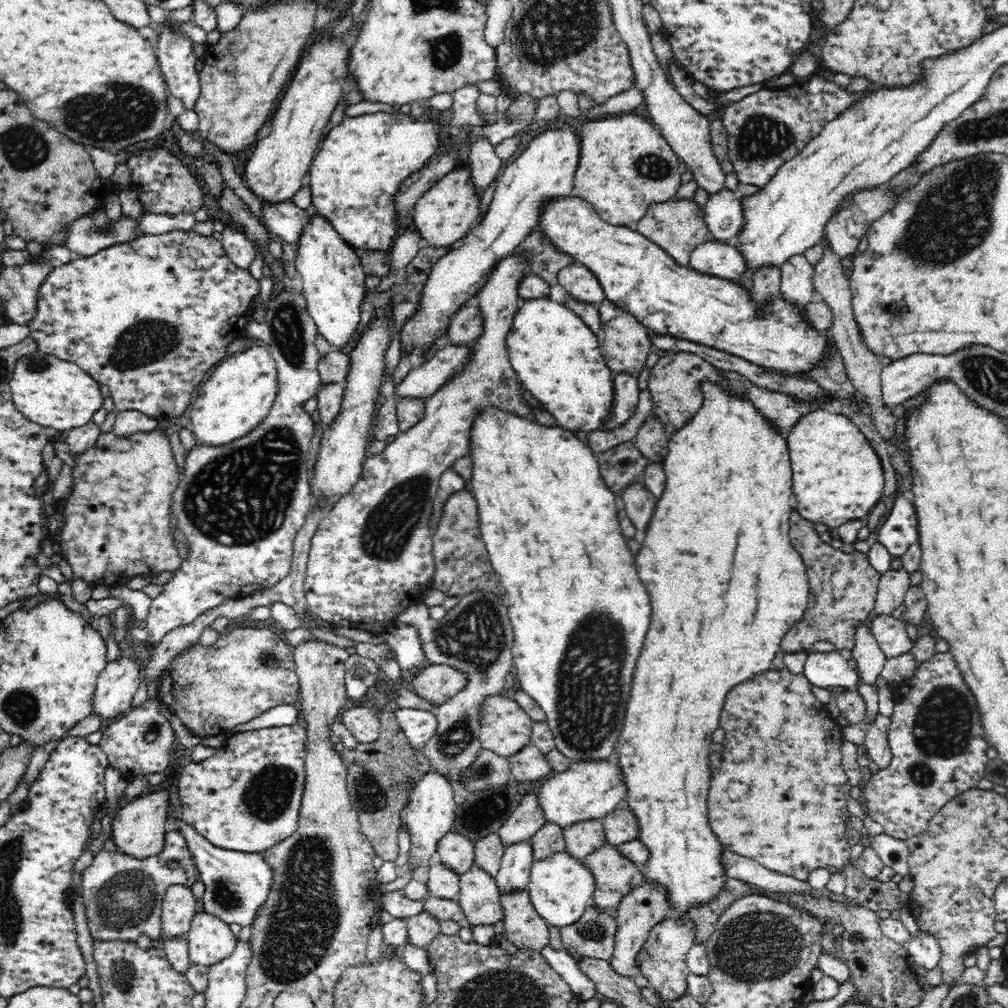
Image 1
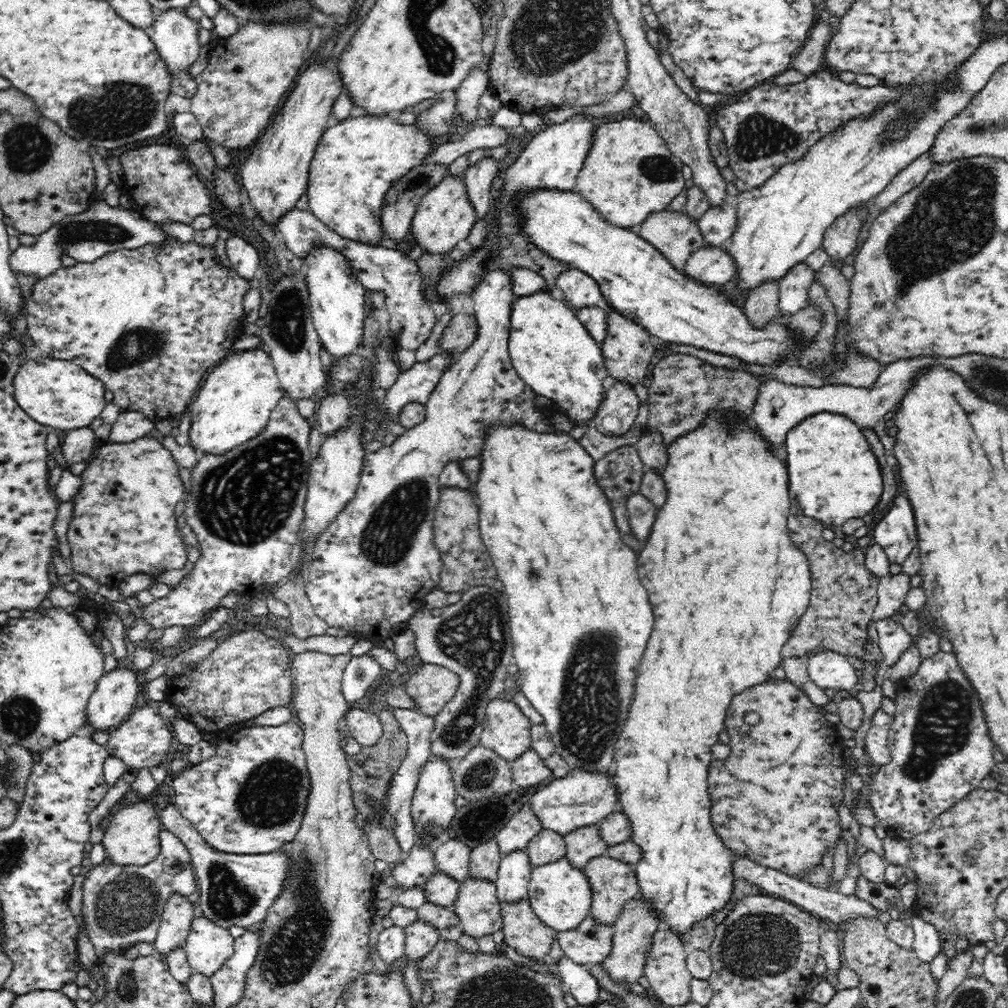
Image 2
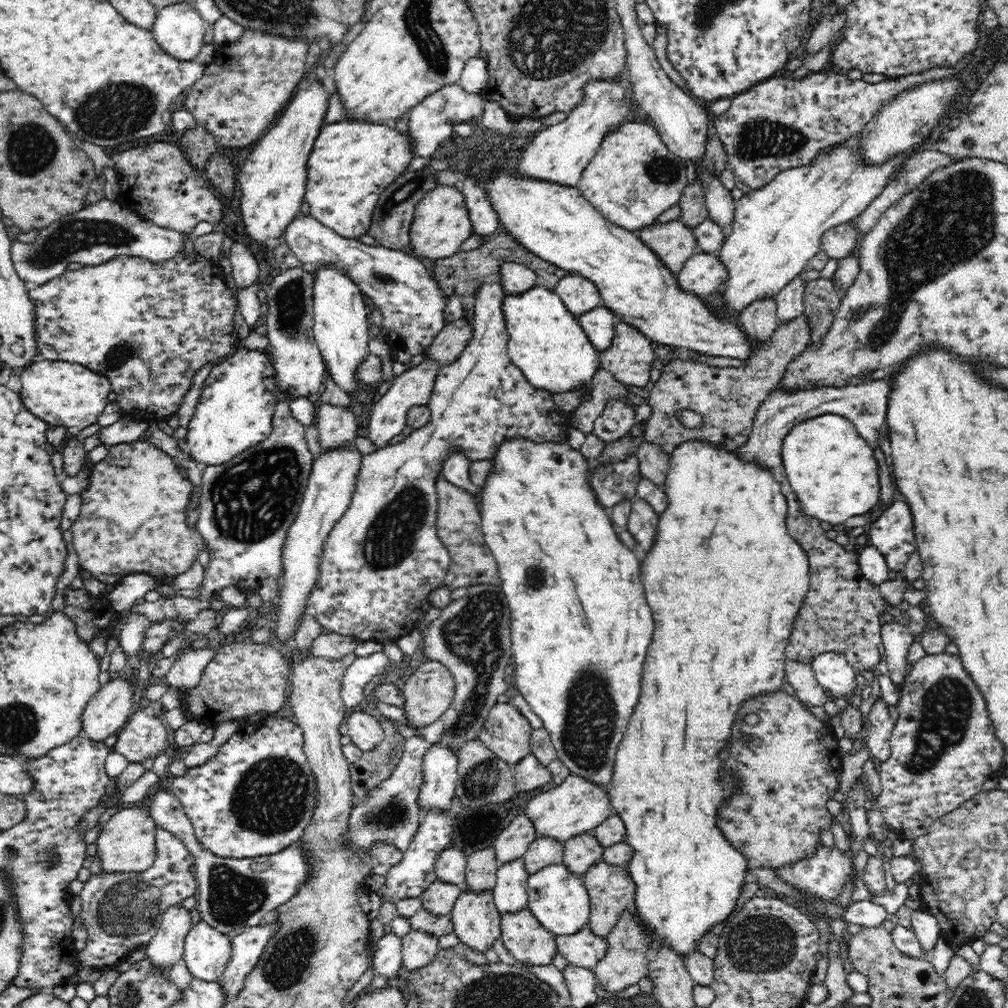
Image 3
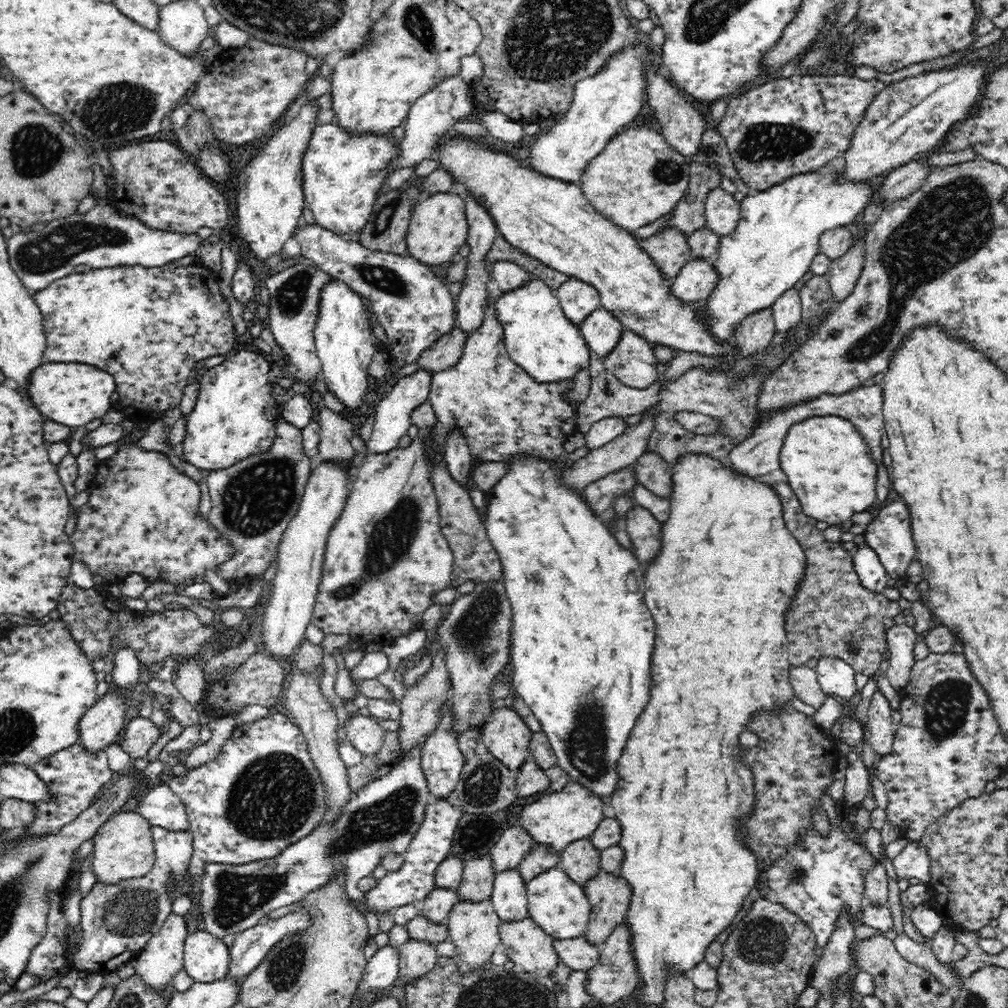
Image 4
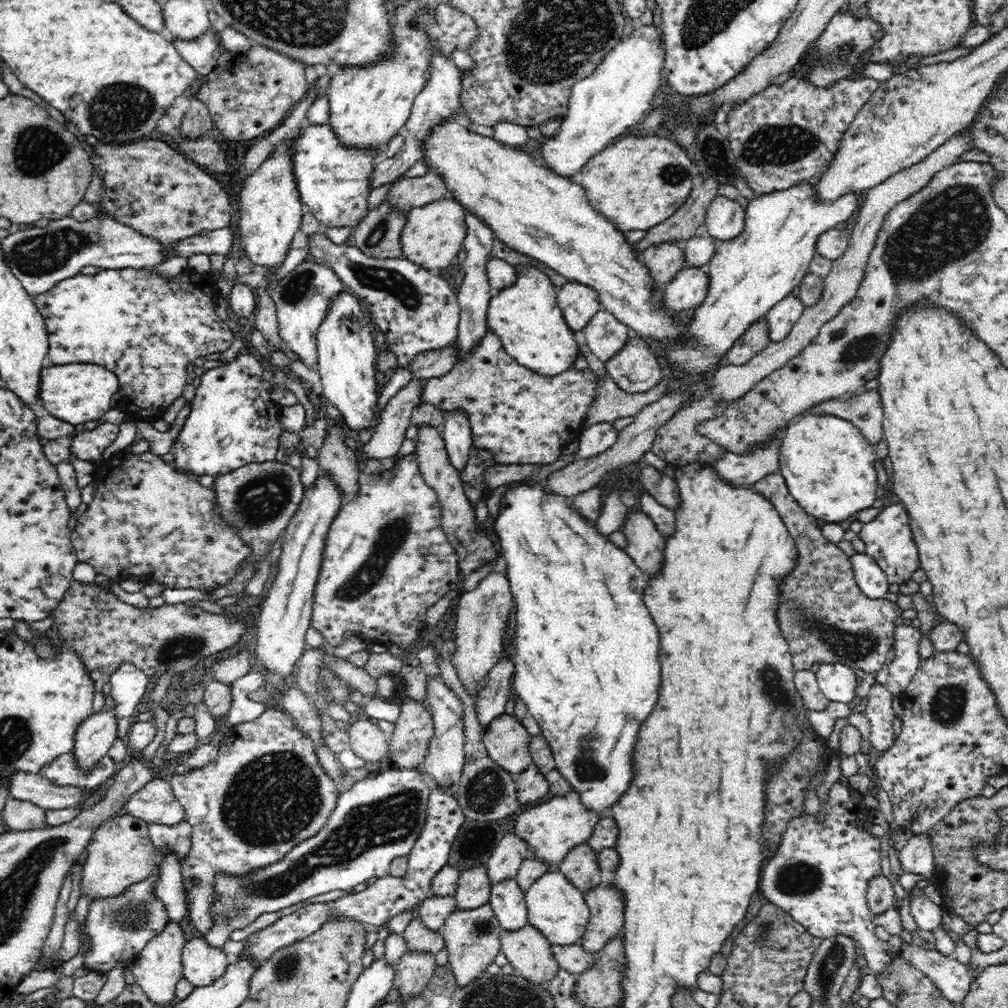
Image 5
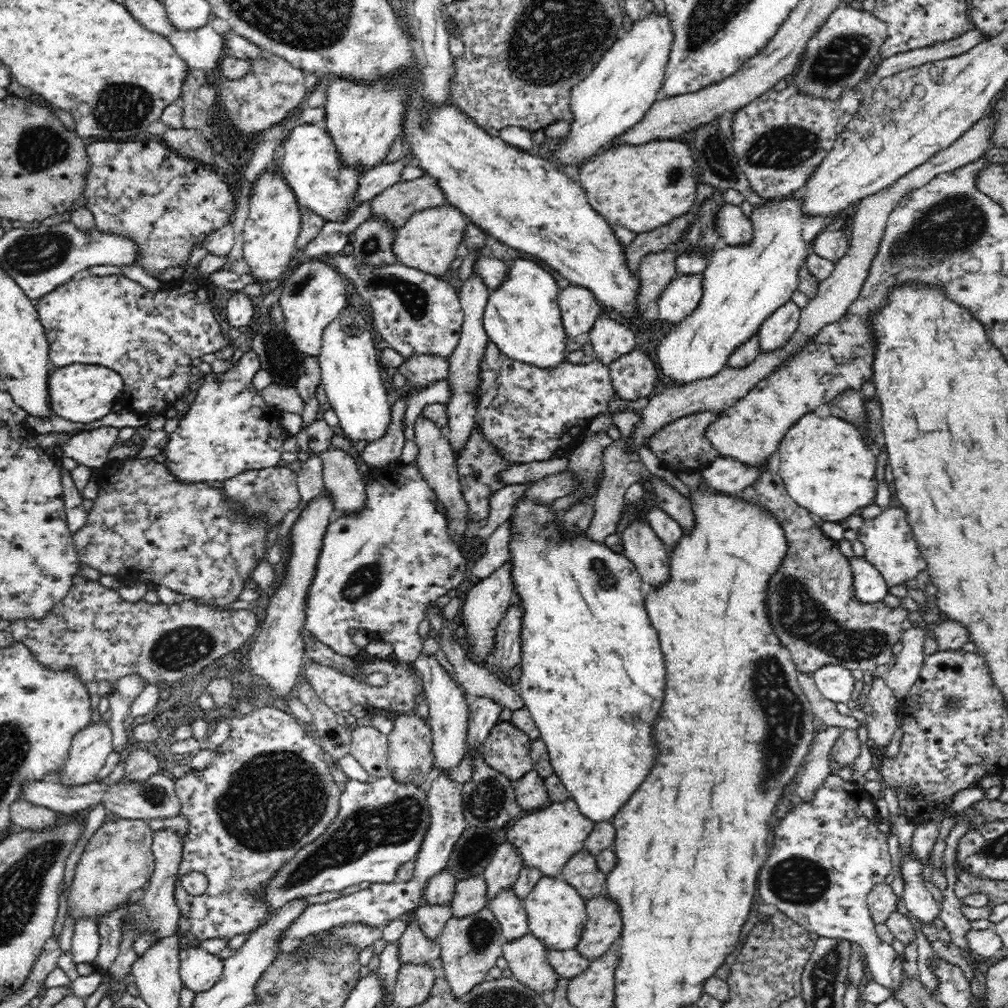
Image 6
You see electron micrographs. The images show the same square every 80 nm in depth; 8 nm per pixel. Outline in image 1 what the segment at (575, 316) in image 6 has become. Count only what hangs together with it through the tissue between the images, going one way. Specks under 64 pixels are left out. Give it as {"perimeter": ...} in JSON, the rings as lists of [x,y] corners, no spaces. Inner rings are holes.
{"perimeter":[[[573,263],[562,268],[557,274],[557,282],[575,300],[596,305],[605,299],[599,278],[596,278],[592,270],[584,267],[584,265]]]}

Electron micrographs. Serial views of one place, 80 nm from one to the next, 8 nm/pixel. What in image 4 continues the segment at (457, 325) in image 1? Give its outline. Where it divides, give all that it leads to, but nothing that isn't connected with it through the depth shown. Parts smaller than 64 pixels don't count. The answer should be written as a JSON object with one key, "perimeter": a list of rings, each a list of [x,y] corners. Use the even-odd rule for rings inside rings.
{"perimeter":[[[454,327],[448,334],[438,338],[418,358],[418,368],[423,368],[433,375],[442,369],[448,369],[462,356],[466,339],[469,337],[460,327]]]}

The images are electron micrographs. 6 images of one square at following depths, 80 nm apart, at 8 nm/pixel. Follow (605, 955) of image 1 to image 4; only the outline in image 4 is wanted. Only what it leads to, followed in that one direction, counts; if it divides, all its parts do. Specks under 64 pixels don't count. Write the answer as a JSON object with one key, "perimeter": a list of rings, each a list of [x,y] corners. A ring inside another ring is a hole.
{"perimeter":[[[584,934],[566,940],[554,939],[558,958],[571,970],[588,970],[600,958],[600,946],[590,944]]]}

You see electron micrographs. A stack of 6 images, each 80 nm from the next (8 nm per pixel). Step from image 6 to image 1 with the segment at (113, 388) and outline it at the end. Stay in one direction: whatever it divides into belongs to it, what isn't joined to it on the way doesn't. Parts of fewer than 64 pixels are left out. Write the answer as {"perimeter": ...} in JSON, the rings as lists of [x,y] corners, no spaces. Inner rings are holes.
{"perimeter":[[[39,350],[18,358],[9,389],[12,392],[11,402],[20,414],[40,426],[55,428],[62,434],[92,421],[92,416],[102,408],[105,399],[97,380],[76,363],[44,354]]]}

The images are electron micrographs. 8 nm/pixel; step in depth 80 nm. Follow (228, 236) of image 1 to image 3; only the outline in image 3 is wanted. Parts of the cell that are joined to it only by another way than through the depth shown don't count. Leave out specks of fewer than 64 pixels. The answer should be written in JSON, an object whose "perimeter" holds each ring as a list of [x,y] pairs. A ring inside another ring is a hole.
{"perimeter":[[[234,242],[231,246],[229,260],[232,262],[232,278],[237,290],[251,288],[257,282],[260,266],[252,251],[242,243]]]}

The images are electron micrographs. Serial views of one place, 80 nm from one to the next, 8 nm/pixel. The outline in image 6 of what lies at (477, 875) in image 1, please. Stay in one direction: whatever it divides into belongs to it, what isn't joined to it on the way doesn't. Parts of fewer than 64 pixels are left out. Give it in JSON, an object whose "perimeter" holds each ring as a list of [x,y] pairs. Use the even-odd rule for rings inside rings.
{"perimeter":[[[488,906],[476,914],[470,914],[464,918],[452,916],[447,920],[446,926],[438,938],[439,956],[442,959],[445,979],[451,986],[451,993],[455,998],[468,994],[472,988],[476,988],[476,985],[489,978],[490,968],[496,966],[498,956],[503,956],[503,942],[499,922]]]}

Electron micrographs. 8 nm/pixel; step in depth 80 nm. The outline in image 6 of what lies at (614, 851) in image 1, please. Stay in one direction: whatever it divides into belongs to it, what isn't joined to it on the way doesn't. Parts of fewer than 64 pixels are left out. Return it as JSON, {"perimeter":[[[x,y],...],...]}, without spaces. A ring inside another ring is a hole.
{"perimeter":[[[607,894],[586,900],[585,907],[587,923],[576,949],[584,958],[592,961],[604,956],[617,944],[623,922],[618,905]]]}

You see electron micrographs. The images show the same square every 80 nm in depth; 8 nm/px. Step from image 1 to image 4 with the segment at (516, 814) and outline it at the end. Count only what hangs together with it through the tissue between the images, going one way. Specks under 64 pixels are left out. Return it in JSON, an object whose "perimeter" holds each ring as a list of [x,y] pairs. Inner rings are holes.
{"perimeter":[[[521,824],[507,828],[492,847],[491,863],[495,874],[517,868],[519,862],[522,862],[526,854],[531,852],[531,848],[535,844],[535,840],[526,832],[525,828],[521,827]]]}

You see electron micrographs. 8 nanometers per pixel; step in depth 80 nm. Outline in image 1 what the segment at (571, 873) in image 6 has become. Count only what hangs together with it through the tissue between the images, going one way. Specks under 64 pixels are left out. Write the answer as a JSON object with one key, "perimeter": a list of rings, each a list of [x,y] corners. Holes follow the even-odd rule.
{"perimeter":[[[601,819],[577,821],[563,829],[565,851],[576,857],[576,860],[586,862],[590,852],[596,852],[601,845],[606,844],[605,830]]]}

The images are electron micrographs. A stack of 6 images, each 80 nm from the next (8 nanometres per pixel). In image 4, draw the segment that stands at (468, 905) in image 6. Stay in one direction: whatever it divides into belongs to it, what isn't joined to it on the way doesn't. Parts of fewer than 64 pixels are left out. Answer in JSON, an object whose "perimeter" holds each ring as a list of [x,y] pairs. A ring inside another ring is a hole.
{"perimeter":[[[491,855],[472,858],[463,863],[462,882],[456,890],[459,898],[472,901],[490,899],[496,876]]]}

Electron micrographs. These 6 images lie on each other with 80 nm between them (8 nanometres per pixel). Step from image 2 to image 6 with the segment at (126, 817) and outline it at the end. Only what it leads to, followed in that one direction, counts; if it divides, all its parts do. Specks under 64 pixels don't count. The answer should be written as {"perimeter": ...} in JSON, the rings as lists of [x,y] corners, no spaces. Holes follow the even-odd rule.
{"perimeter":[[[124,818],[103,822],[102,826],[95,831],[85,844],[80,860],[75,864],[74,880],[72,880],[70,889],[67,890],[67,911],[75,923],[78,918],[89,918],[96,921],[106,912],[116,910],[120,904],[133,901],[147,887],[155,869],[155,856],[151,849],[153,834],[154,831],[150,829],[147,821]]]}

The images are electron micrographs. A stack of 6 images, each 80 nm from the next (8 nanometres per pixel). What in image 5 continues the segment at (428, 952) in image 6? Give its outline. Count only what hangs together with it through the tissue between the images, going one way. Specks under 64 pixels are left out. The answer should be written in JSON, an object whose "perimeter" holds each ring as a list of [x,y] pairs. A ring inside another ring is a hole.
{"perimeter":[[[418,916],[408,923],[402,935],[406,941],[407,950],[431,952],[431,954],[436,955],[445,947],[445,940],[440,931],[426,928]]]}

